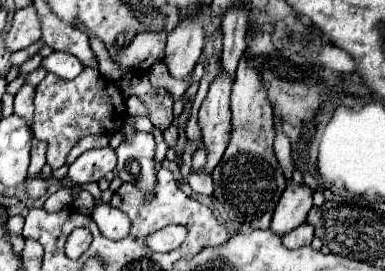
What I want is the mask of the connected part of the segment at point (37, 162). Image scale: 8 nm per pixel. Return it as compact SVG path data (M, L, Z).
M34 139L34 145L32 145L32 161L30 161L30 169L28 173L34 177L42 171L42 167L46 165L46 143Z

